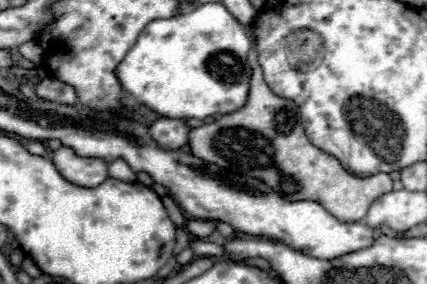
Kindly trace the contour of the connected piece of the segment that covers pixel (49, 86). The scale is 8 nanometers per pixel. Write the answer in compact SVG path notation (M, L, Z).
M46 76L38 86L36 86L36 96L44 98L44 100L52 100L52 102L64 102L64 104L76 104L76 92L72 86L60 82L54 76Z

